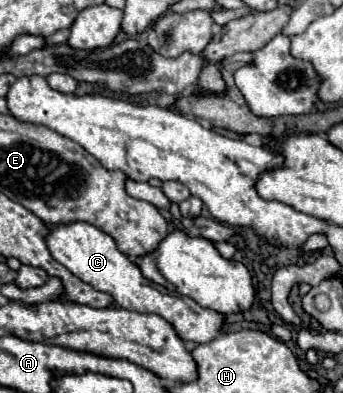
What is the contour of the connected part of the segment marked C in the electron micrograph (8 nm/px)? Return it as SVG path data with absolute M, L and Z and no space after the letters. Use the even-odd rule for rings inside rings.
M74 221L74 223L62 223L62 225L48 225L48 229L50 233L46 235L46 245L52 257L58 263L62 263L70 273L74 273L80 281L92 285L98 291L112 295L116 305L120 305L122 309L160 315L174 327L178 337L184 341L208 343L210 339L218 335L224 323L224 317L218 311L204 309L190 297L178 295L174 291L168 291L144 279L142 273L138 271L138 265L132 259L128 259L124 253L120 253L116 249L114 239L106 235L104 231L100 231L98 227L84 221Z

